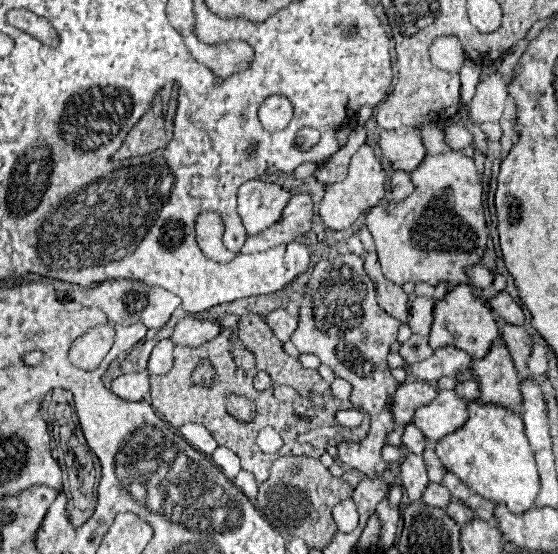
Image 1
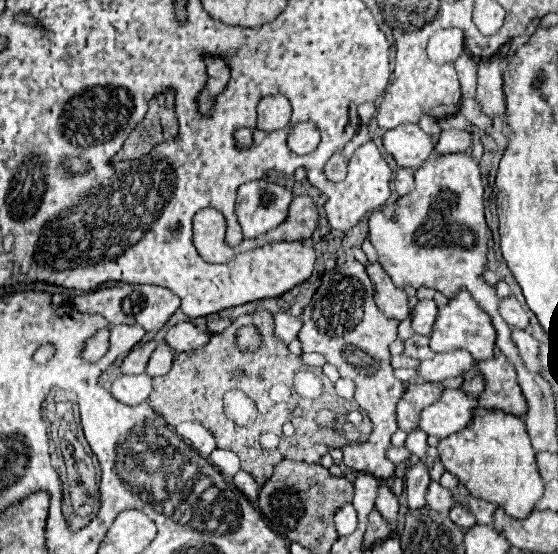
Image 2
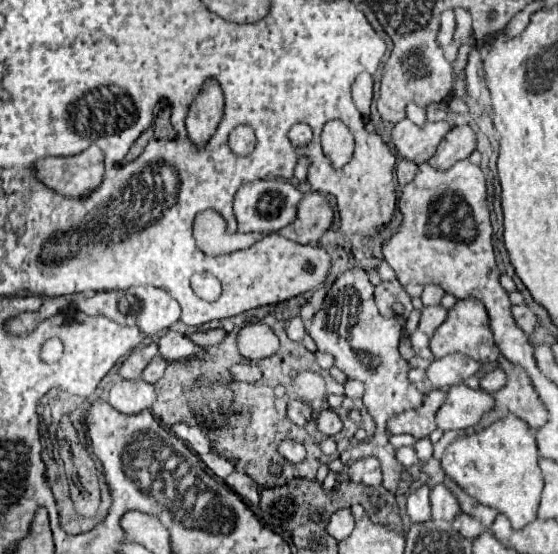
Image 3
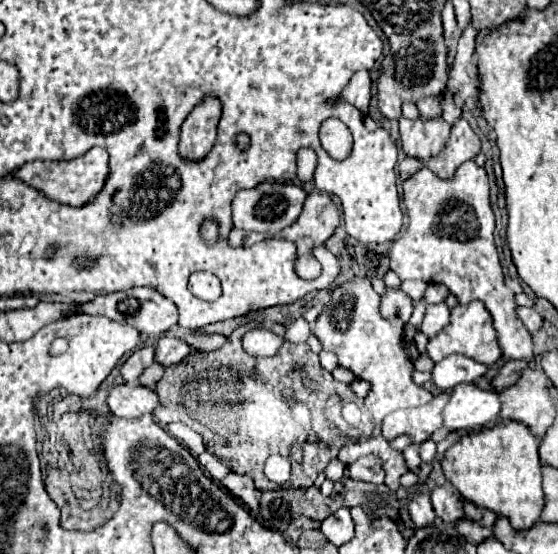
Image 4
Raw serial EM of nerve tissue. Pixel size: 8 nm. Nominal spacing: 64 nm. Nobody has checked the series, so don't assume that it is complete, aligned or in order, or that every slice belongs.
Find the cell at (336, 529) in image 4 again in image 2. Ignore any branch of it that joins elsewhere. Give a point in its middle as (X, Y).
(347, 522)

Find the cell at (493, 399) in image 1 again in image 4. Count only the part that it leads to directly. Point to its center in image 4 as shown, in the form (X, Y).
(529, 402)

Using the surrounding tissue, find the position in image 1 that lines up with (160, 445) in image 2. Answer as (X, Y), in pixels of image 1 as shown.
(160, 445)

